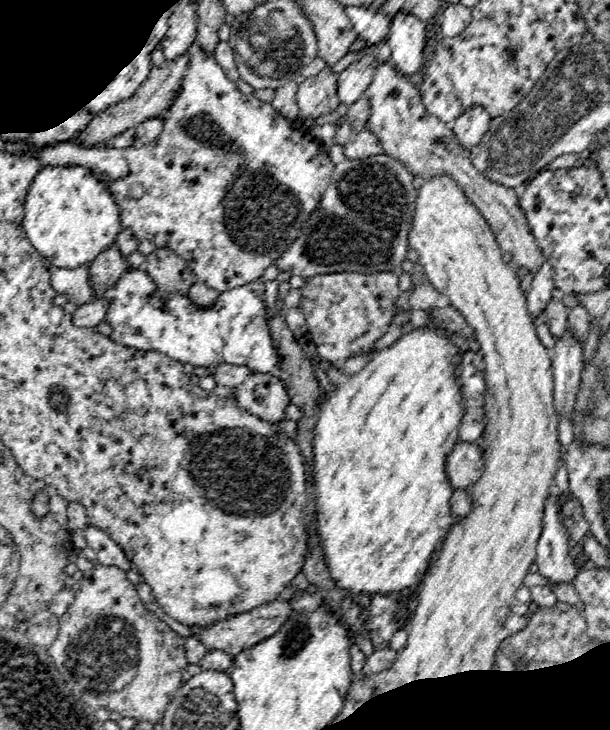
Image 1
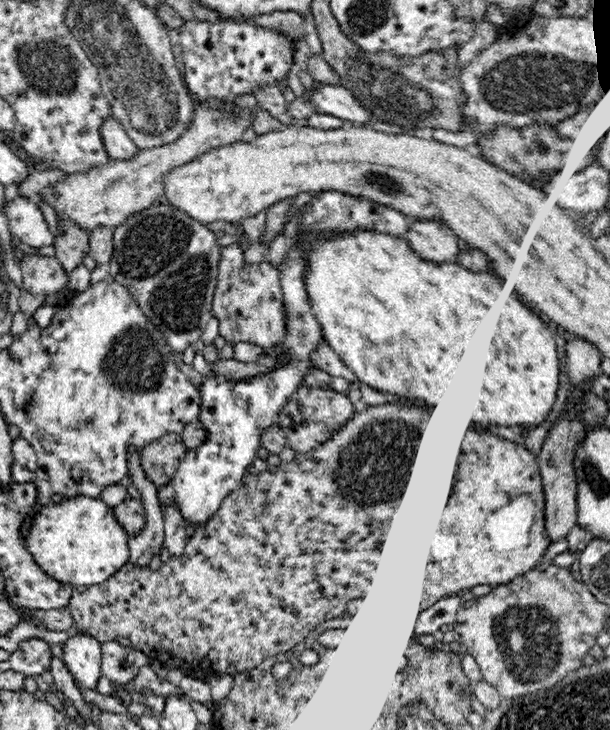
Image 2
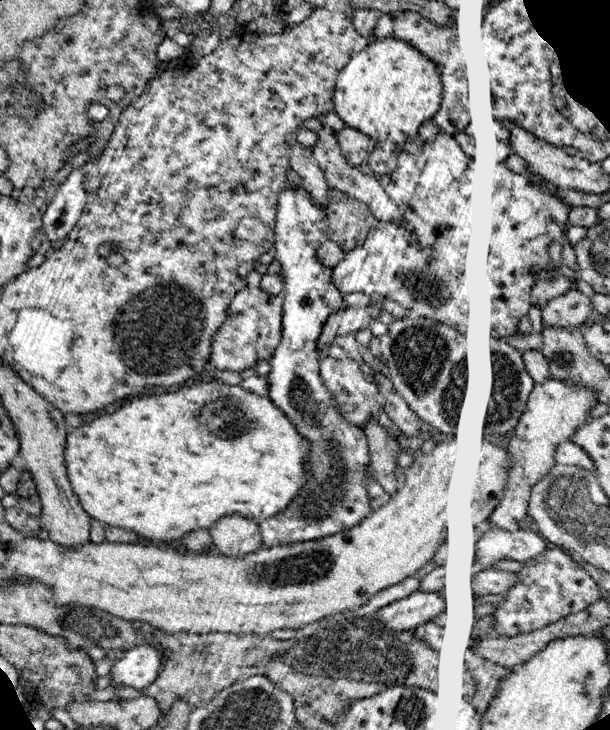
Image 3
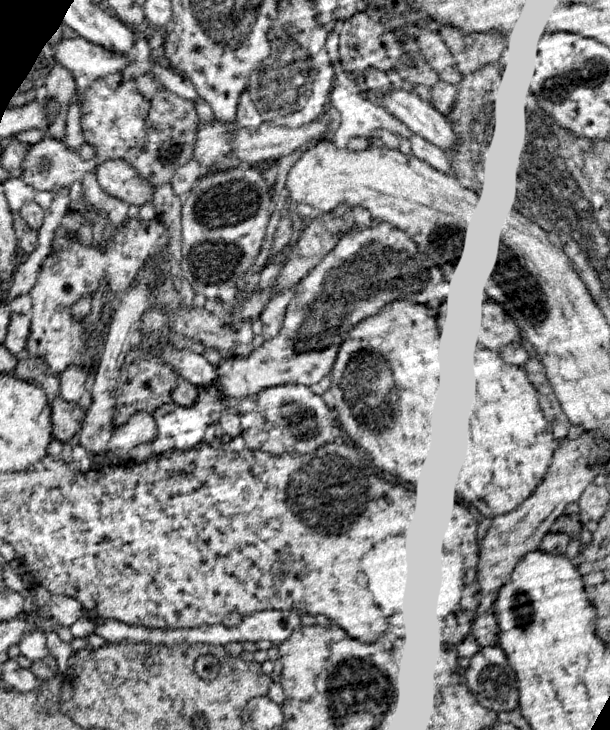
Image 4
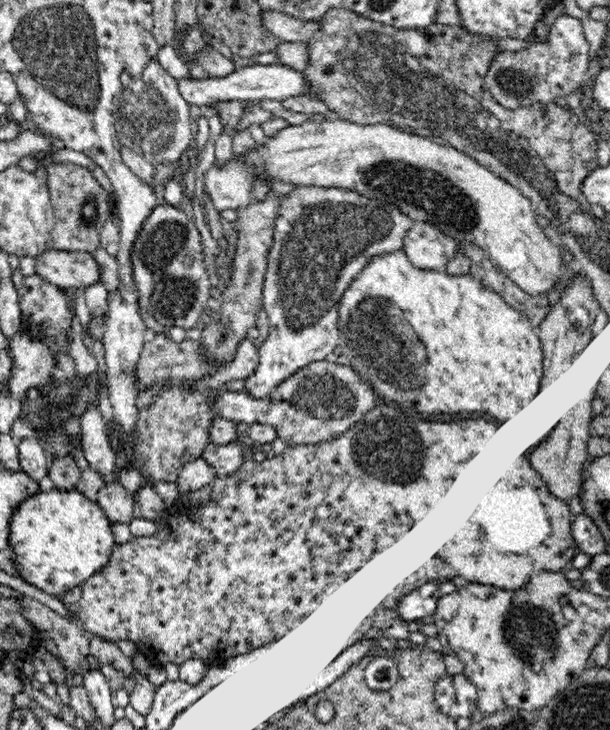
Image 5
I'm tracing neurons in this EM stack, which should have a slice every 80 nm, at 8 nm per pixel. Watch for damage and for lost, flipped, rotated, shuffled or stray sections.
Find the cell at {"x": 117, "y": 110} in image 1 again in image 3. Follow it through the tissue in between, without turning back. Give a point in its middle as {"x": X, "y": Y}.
{"x": 553, "y": 166}

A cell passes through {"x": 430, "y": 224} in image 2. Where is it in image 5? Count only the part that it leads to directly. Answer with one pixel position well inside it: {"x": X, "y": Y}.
{"x": 428, "y": 247}

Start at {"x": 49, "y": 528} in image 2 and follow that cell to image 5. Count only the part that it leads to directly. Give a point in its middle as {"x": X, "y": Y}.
{"x": 58, "y": 540}

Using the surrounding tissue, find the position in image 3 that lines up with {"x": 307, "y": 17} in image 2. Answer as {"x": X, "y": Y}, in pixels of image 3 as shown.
{"x": 484, "y": 672}

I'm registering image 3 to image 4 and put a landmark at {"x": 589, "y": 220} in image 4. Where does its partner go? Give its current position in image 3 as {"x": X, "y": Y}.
{"x": 284, "y": 669}

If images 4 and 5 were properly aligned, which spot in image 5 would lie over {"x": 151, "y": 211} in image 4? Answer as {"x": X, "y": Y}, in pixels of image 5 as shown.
{"x": 96, "y": 281}

